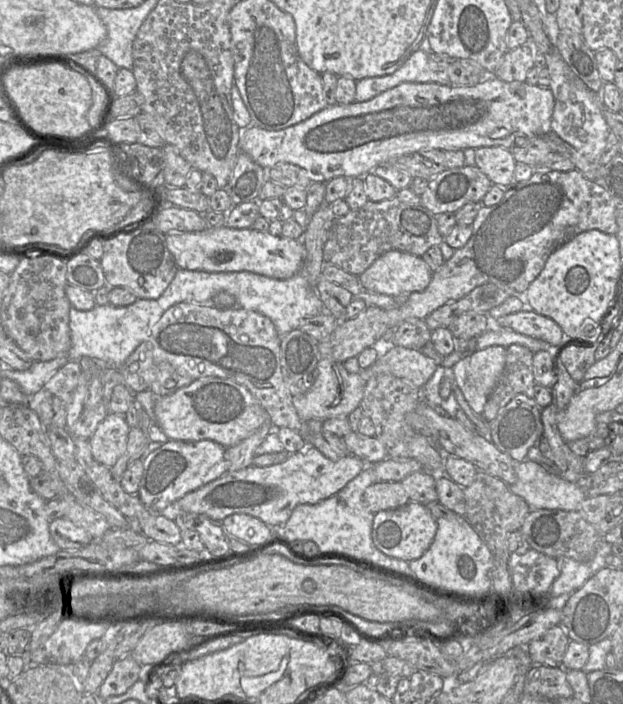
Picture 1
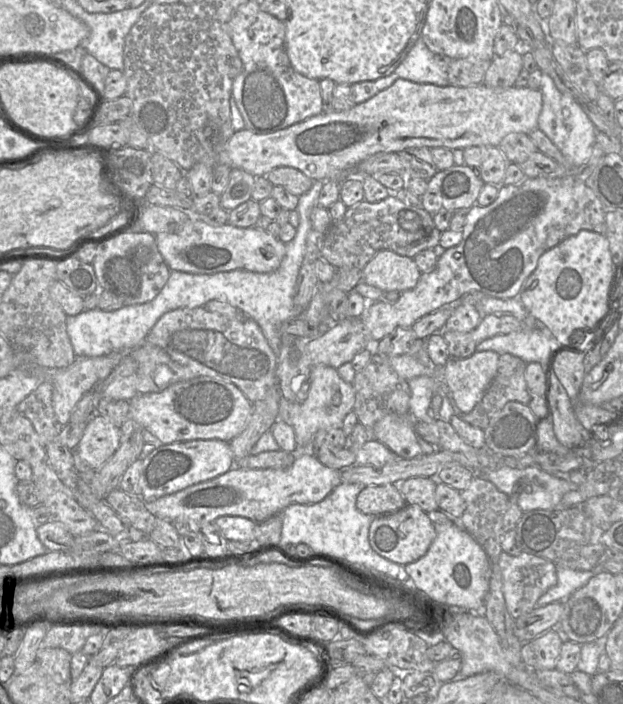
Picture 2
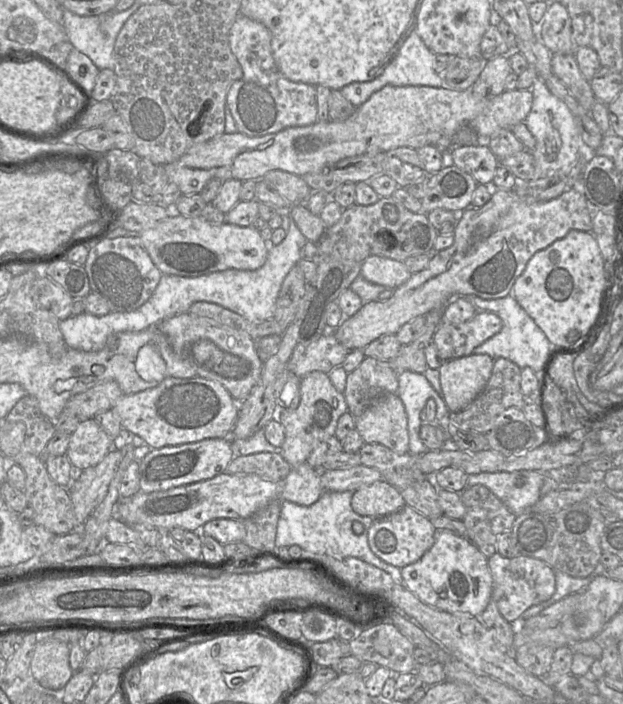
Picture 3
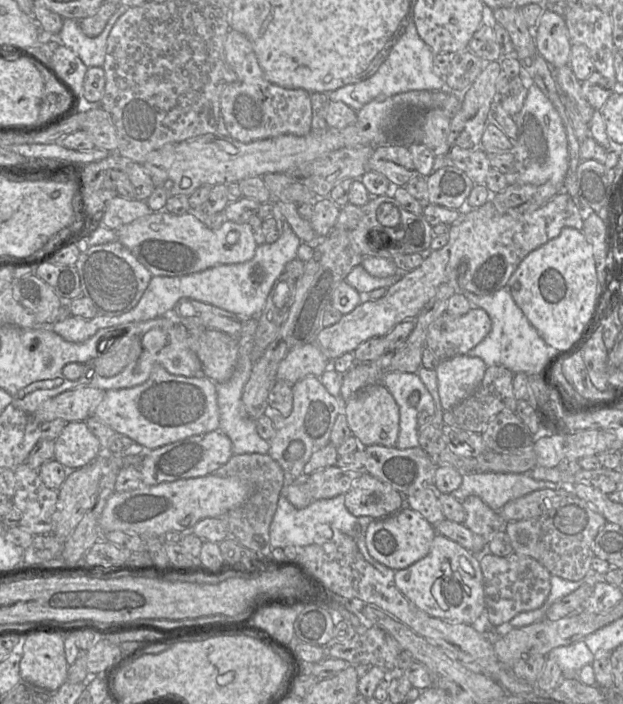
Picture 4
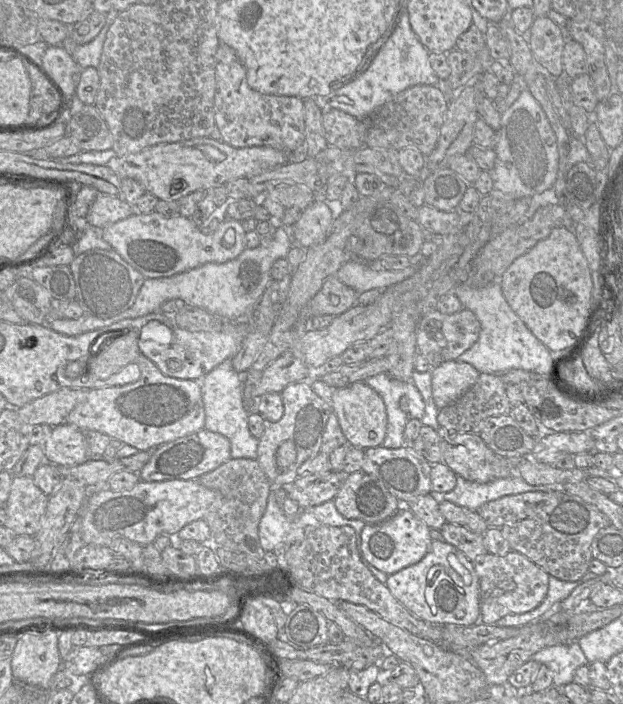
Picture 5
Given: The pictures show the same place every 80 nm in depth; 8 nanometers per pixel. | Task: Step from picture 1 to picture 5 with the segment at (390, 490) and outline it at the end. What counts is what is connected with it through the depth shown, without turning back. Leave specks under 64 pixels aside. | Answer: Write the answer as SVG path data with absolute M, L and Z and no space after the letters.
M363 471L349 474L333 501L339 513L345 518L362 520L366 524L381 523L400 508L400 500L376 477Z

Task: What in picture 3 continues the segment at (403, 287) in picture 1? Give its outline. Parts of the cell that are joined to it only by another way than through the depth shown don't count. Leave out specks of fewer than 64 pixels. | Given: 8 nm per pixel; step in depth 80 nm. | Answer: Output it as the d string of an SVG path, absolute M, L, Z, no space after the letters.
M369 256L361 266L361 275L369 282L395 289L411 276L403 261L381 256Z

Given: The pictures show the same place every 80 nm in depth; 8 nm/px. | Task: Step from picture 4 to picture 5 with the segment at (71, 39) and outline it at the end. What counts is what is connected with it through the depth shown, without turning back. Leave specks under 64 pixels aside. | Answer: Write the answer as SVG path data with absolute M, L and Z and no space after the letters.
M113 9L110 12L107 12L104 27L90 42L85 44L75 44L69 37L67 37L62 43L61 46L71 55L81 69L98 67L106 34L119 13L119 11Z

